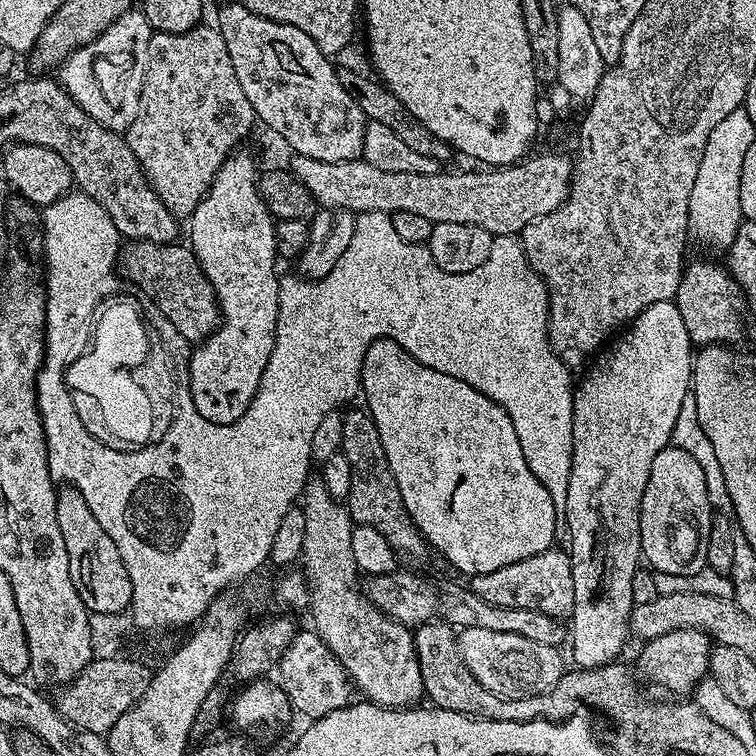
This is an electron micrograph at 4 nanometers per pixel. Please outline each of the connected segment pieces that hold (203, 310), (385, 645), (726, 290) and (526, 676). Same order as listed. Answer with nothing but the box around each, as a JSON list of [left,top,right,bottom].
[[118,240,220,346],[300,476,424,708],[676,258,746,346],[456,628,566,698]]

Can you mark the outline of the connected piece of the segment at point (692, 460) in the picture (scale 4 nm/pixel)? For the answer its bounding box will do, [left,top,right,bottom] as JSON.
[640,446,714,576]

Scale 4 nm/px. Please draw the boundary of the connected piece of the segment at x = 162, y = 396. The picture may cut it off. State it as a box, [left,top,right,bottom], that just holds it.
[68,294,168,448]

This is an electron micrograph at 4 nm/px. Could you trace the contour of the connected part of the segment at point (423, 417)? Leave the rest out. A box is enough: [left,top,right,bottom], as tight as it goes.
[360,339,558,578]

